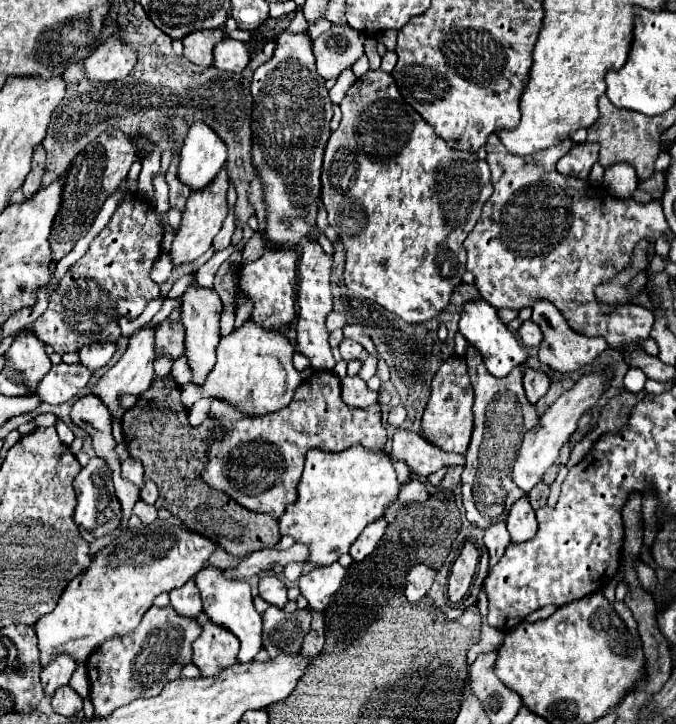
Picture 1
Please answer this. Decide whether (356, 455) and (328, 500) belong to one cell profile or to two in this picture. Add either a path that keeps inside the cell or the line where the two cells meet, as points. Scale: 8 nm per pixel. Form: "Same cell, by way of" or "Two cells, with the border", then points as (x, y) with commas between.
Same cell, by way of (345, 468)

